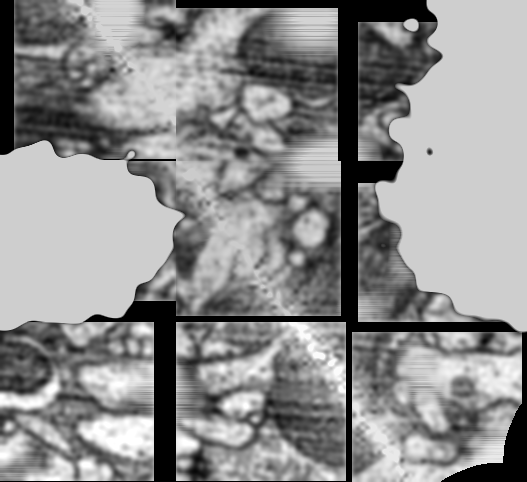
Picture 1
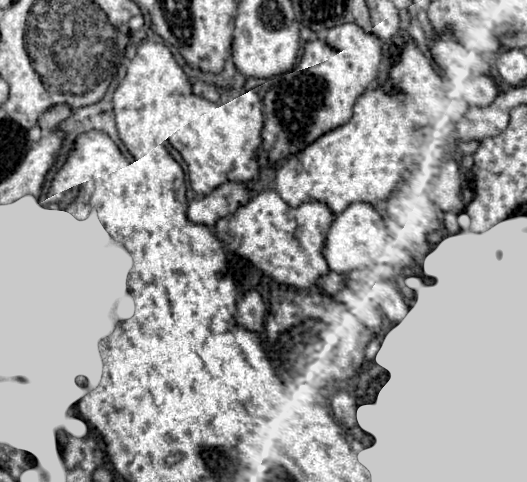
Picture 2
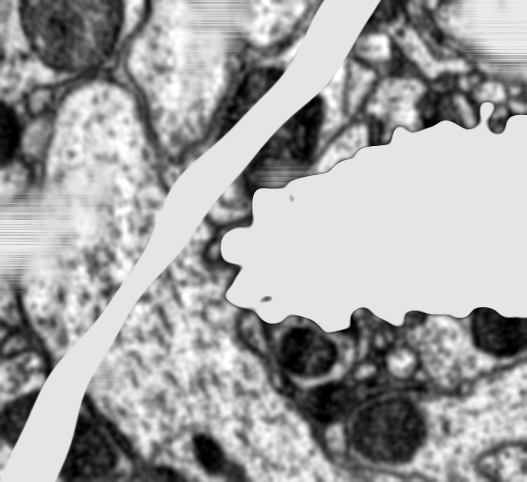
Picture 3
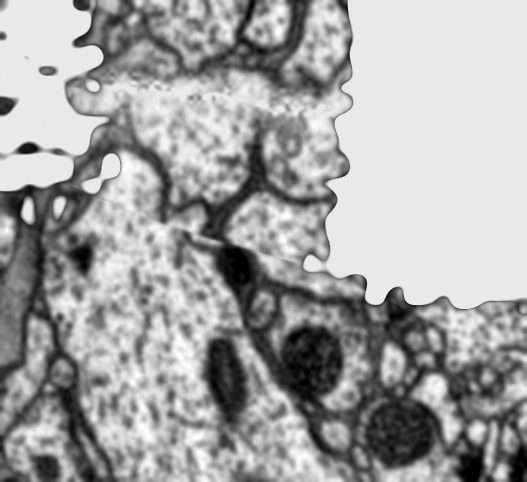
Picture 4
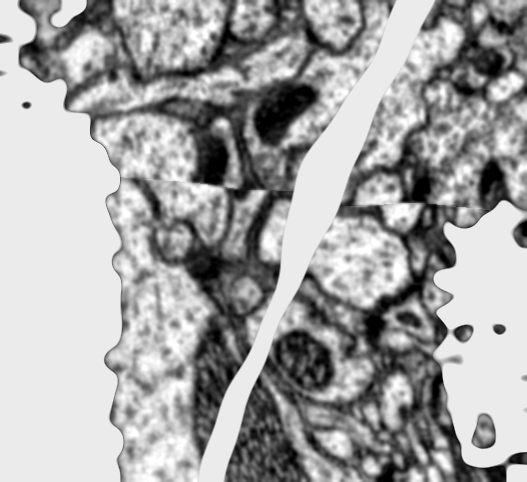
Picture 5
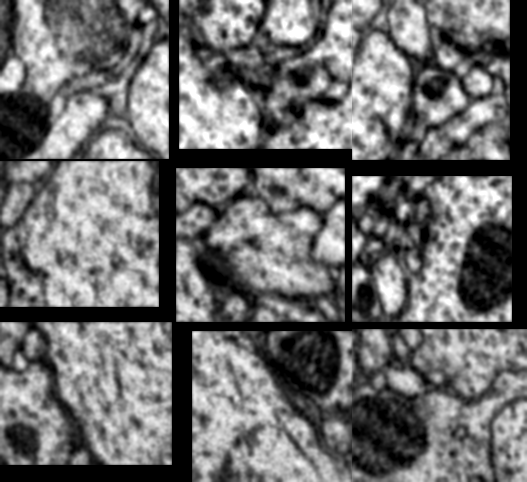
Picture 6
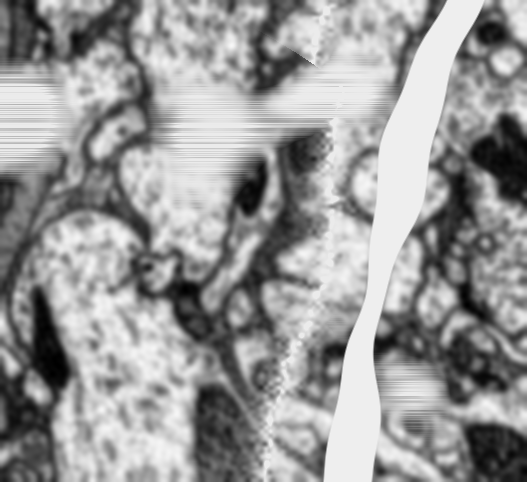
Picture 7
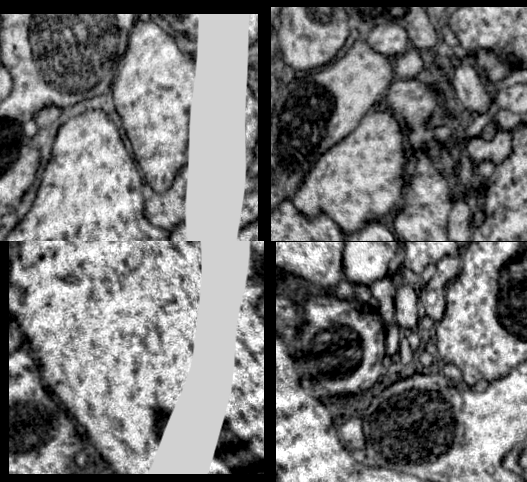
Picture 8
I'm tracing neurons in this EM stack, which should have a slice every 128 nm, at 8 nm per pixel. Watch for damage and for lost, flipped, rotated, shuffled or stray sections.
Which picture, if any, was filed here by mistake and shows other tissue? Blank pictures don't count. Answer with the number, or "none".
1

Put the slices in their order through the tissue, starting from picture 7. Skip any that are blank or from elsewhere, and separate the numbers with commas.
7, 5, 4, 6, 2, 8, 3

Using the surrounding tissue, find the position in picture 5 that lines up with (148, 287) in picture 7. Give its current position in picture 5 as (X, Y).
(163, 268)

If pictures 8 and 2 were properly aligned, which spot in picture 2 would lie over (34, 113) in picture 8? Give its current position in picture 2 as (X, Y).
(30, 120)

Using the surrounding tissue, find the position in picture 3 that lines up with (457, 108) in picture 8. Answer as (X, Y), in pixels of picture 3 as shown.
(436, 102)

